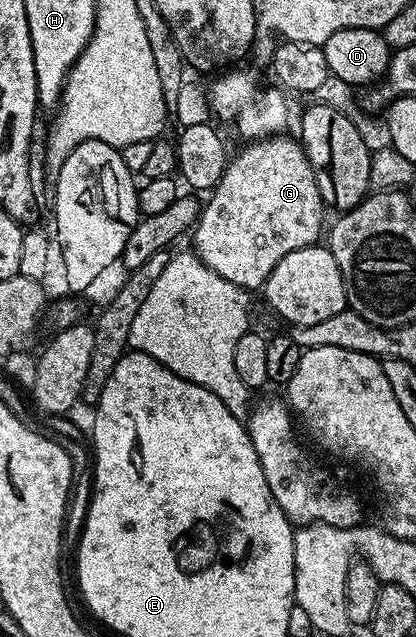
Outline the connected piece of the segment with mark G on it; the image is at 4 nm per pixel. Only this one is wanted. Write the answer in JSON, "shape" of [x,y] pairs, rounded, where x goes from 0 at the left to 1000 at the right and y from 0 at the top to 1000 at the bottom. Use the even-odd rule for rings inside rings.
{"shape":[[[675,207],[618,217],[587,226],[570,242],[565,237],[550,246],[548,262],[534,270],[524,289],[505,300],[510,312],[488,319],[466,356],[466,396],[474,402],[514,427],[524,427],[524,433],[553,440],[553,446],[589,458],[623,457],[659,424],[659,414],[668,414],[688,396],[762,385],[781,359],[784,325],[764,301],[745,251],[728,228],[709,215],[690,217],[688,212]]]}

